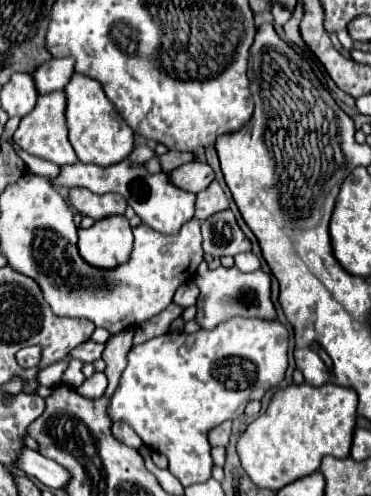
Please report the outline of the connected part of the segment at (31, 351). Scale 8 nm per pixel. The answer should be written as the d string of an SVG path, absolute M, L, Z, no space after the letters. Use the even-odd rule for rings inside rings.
M29 346L17 352L17 358L21 358L21 366L39 366L41 362L41 348Z

